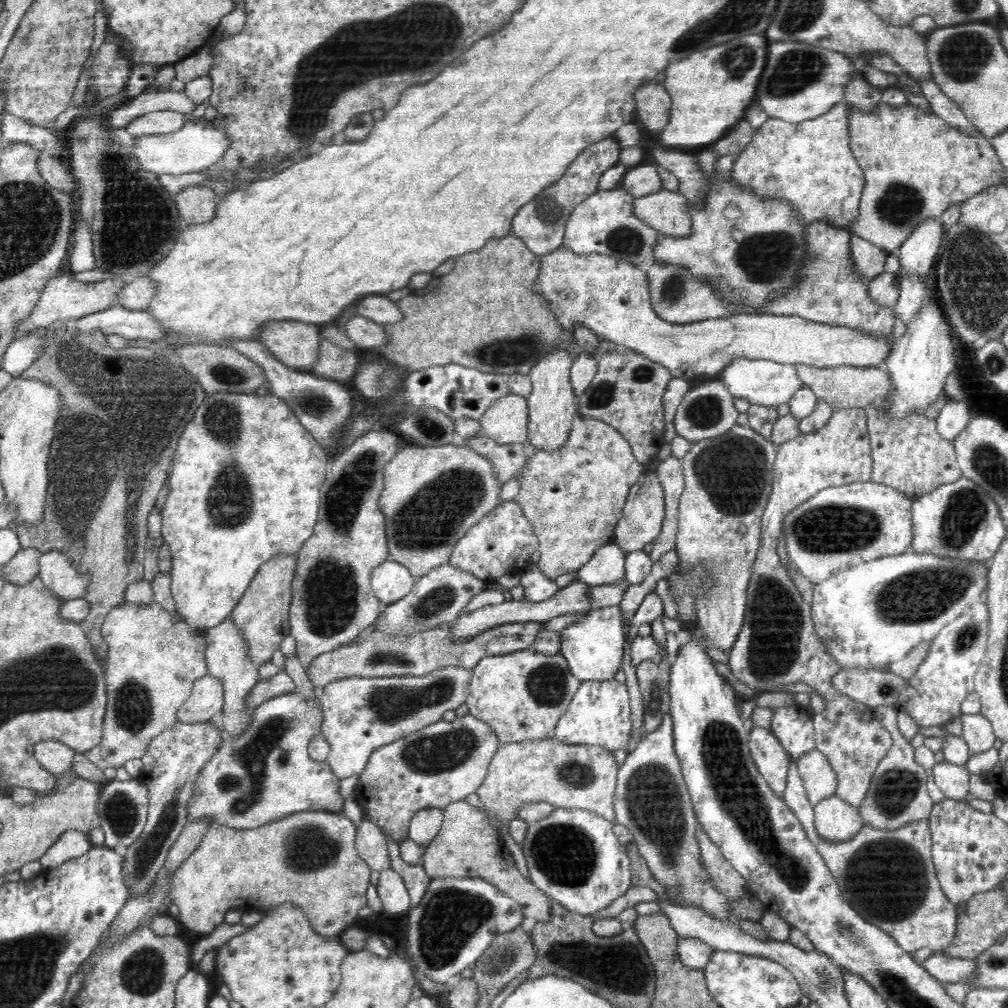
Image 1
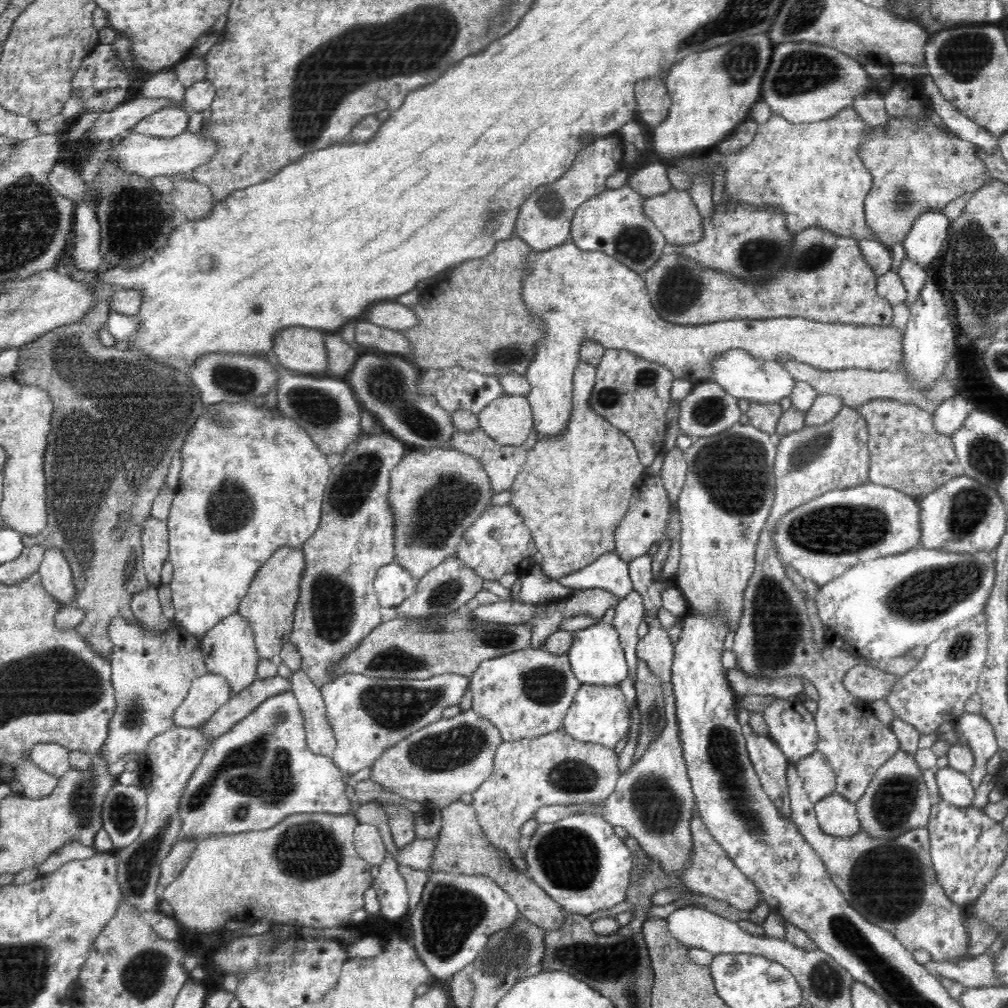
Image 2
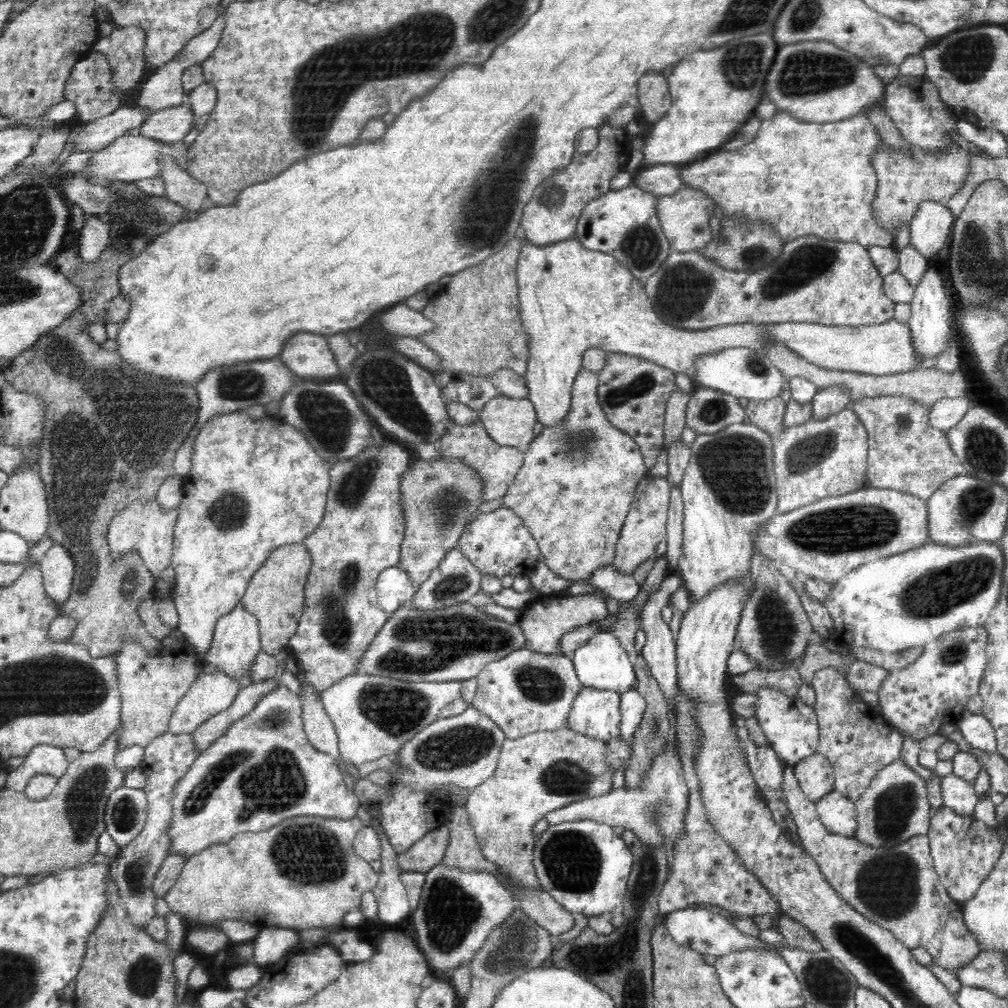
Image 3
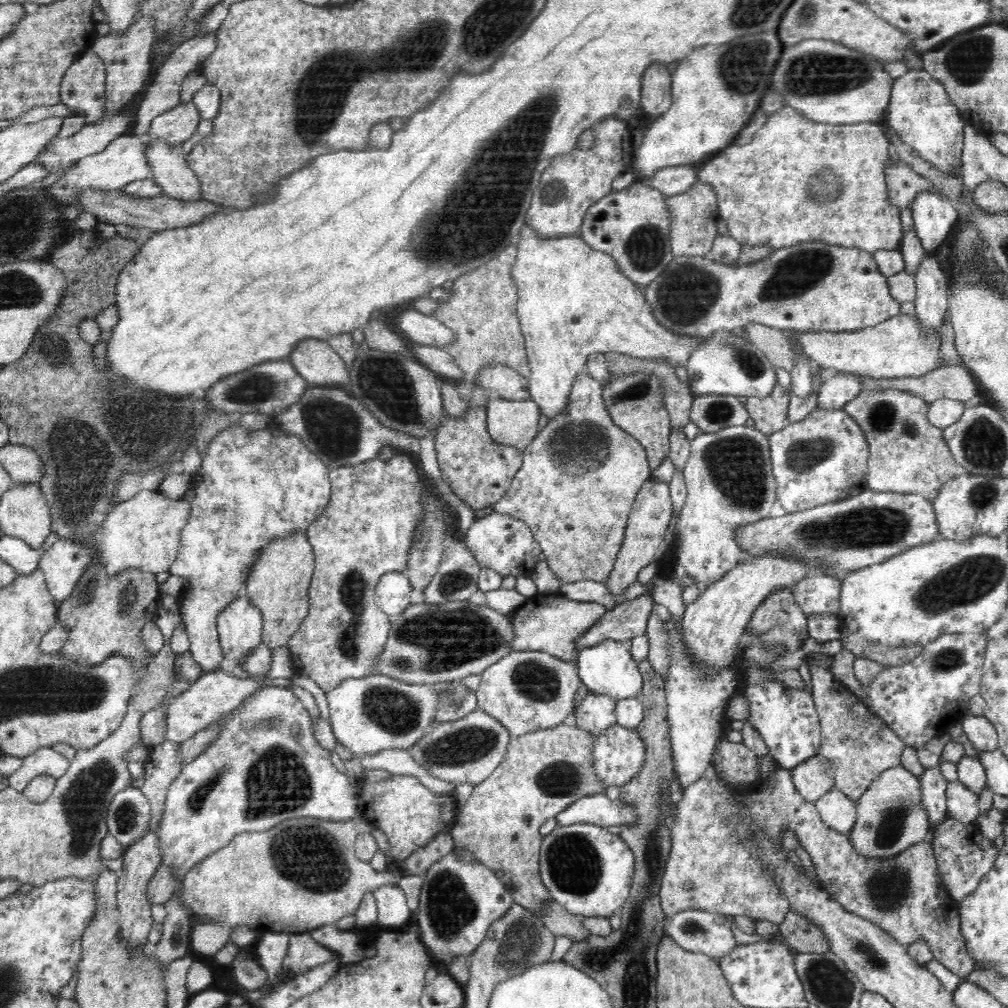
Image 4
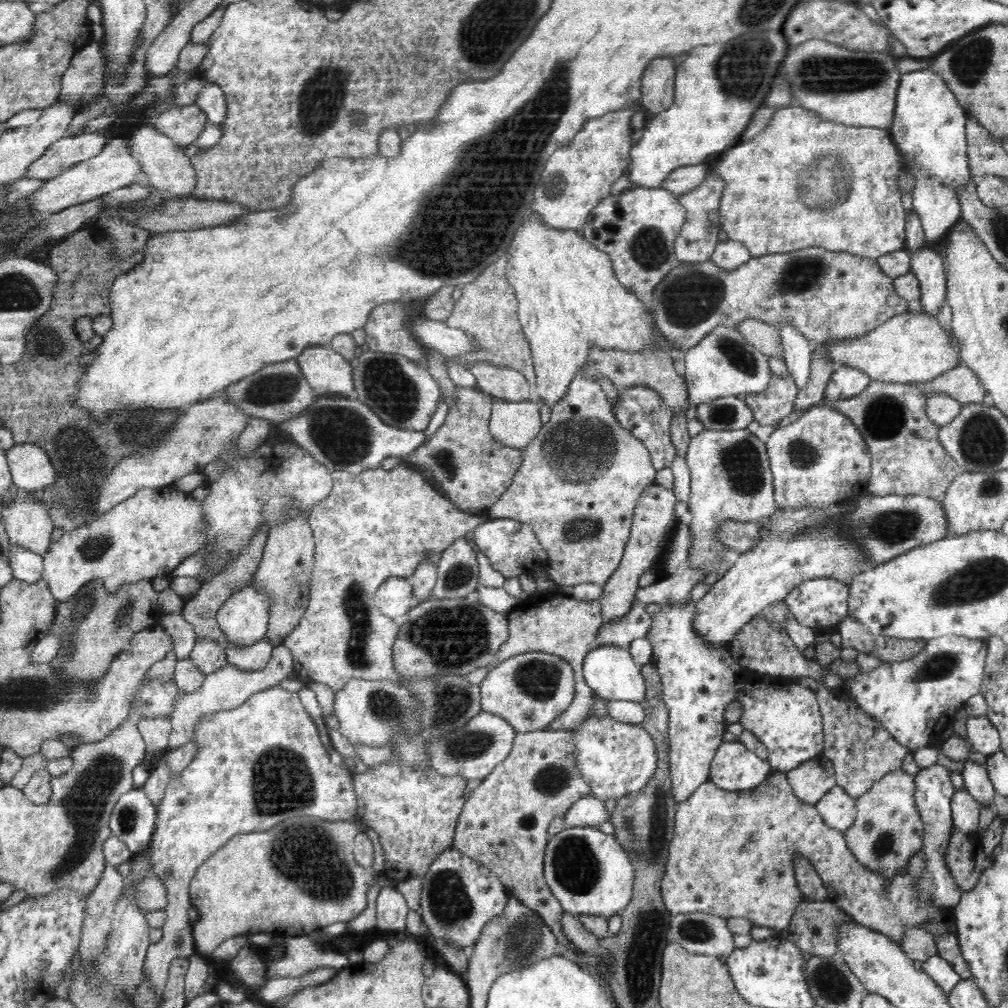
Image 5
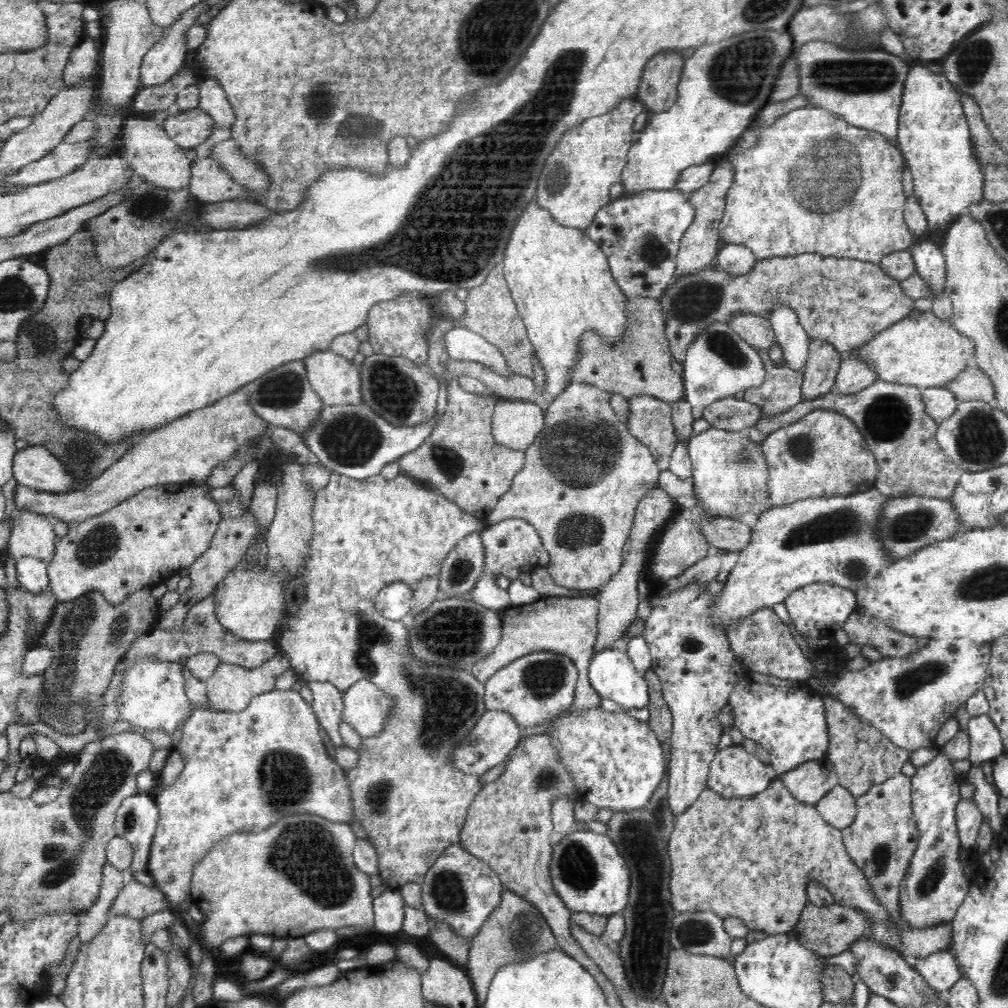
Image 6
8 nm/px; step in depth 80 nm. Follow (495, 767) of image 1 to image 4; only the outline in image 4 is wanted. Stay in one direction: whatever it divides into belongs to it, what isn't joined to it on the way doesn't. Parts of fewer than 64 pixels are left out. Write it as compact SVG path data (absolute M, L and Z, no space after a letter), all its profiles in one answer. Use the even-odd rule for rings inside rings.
M565 722L520 737L511 736L503 761L484 782L473 786L470 797L459 810L456 824L452 827L454 847L460 848L461 852L472 853L478 862L492 870L512 894L514 903L541 916L546 914L546 908L554 902L554 898L540 876L539 854L544 837L540 828L544 821L555 818L579 798L605 792L591 770L591 740L590 732L577 726L570 727Z

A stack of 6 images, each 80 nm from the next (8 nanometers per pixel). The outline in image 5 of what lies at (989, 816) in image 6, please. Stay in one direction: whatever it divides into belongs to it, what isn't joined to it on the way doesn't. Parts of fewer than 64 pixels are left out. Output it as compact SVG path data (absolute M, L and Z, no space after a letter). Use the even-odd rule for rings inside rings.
M968 760L964 762L961 775L964 779L964 789L980 803L980 806L990 805L992 807L996 792L986 767Z

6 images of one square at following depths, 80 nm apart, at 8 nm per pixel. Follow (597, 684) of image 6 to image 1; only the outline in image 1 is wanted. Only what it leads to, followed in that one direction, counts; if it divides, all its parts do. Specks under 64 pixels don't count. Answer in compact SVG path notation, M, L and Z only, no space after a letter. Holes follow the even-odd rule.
M620 605L592 609L582 624L564 629L561 636L560 654L567 660L572 674L581 681L610 681L618 672L624 653L624 619Z

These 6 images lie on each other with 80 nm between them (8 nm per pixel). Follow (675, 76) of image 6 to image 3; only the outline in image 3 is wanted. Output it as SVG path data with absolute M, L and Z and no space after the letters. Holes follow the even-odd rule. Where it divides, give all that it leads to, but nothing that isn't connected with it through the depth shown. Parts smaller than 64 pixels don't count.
M650 70L640 77L637 93L642 116L648 122L660 121L672 106L667 78L661 71Z

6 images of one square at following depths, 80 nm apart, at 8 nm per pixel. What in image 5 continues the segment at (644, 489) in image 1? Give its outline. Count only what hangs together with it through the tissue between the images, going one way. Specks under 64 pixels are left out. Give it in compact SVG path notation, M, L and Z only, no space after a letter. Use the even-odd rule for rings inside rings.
M656 483L648 486L640 496L623 557L615 572L612 573L606 584L603 584L603 594L599 602L604 625L611 625L614 621L619 621L619 618L626 617L631 606L636 604L636 590L640 588L639 578L644 571L652 569L652 564L660 556L660 550L664 548L664 542L673 526L676 503L673 490L668 490Z

